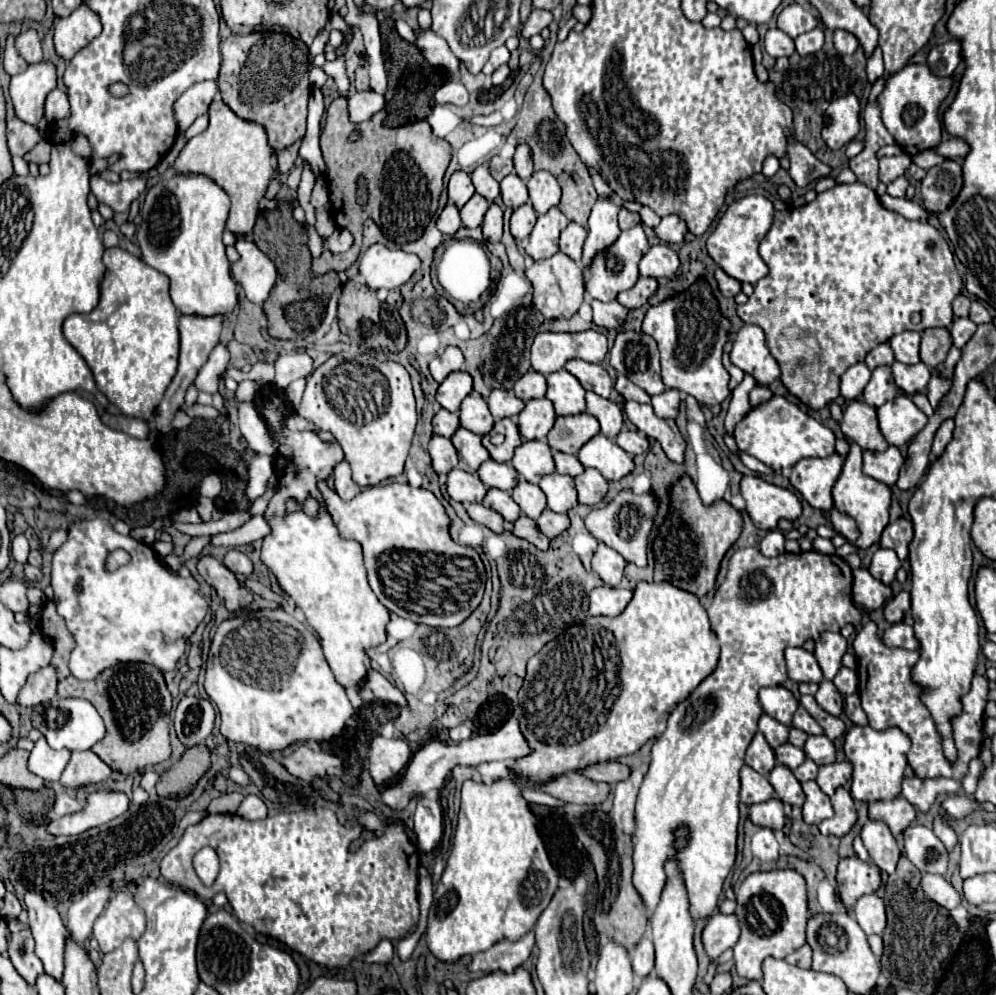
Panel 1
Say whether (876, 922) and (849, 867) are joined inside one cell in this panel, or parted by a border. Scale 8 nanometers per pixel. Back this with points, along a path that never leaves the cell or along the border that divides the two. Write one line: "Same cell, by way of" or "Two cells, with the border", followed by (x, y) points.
Two cells, with the border (852, 914), (853, 907), (856, 905), (856, 902), (862, 896), (878, 893)

